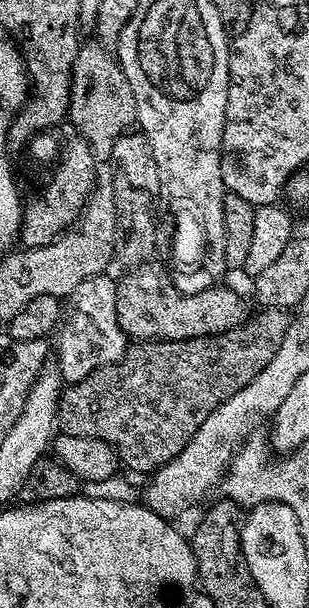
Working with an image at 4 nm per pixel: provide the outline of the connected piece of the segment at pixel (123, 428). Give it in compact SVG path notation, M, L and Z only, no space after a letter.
M266 309L260 310L261 314L250 316L245 324L228 329L222 333L216 333L210 337L192 337L191 339L183 339L182 341L163 341L160 339L141 339L136 343L130 344L125 350L124 357L113 365L104 365L101 369L96 369L91 375L87 375L87 379L70 384L68 388L61 394L61 404L59 406L59 429L61 433L70 433L71 435L87 435L108 441L114 449L117 450L118 456L122 462L125 461L137 473L152 474L160 469L162 465L175 459L177 455L185 447L191 438L199 431L199 427L203 426L203 421L225 400L230 399L239 391L243 391L243 387L247 387L247 383L251 383L255 379L255 375L259 375L263 371L263 367L267 367L267 363L271 363L271 359L275 359L275 351L279 351L279 345L285 341L285 332L289 326L291 317L284 309Z

